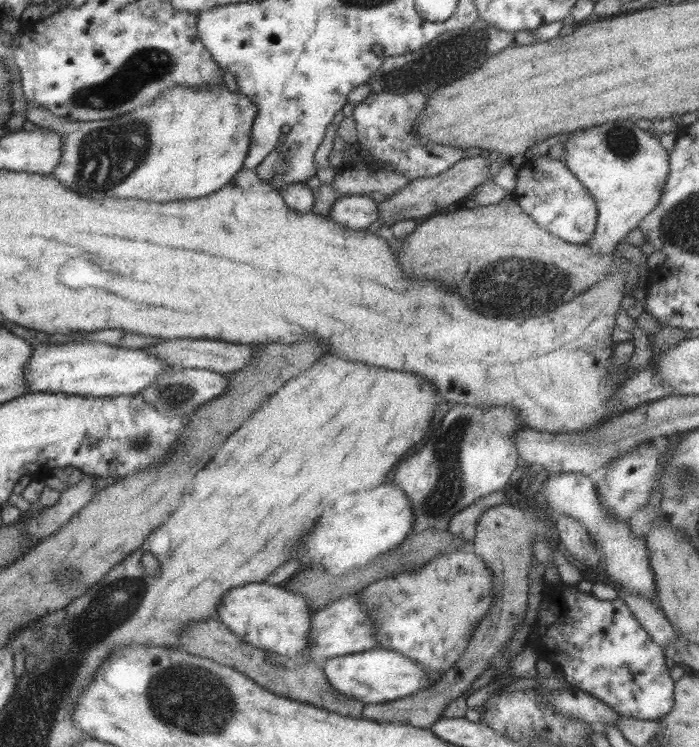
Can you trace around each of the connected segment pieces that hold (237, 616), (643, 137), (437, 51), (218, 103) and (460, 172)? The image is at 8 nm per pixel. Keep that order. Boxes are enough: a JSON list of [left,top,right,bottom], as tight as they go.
[[215,582,311,657],[559,119,669,255],[365,19,534,94],[25,84,257,202],[377,155,491,226]]

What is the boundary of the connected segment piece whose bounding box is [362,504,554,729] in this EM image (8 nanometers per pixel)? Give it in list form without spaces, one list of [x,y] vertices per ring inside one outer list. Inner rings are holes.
[[[501,504],[491,506],[482,512],[475,528],[473,538],[473,552],[489,566],[493,576],[493,605],[479,621],[473,635],[468,640],[465,651],[453,667],[441,674],[429,688],[419,690],[410,696],[403,696],[384,703],[365,704],[362,717],[375,722],[398,722],[427,729],[442,716],[443,710],[450,701],[462,696],[462,692],[483,673],[491,657],[507,646],[511,636],[515,634],[515,627],[523,622],[527,603],[527,572],[531,569],[531,544],[535,540],[543,540],[552,546],[549,534],[554,534],[552,522],[535,514],[532,504],[530,509],[523,509],[520,505]]]

